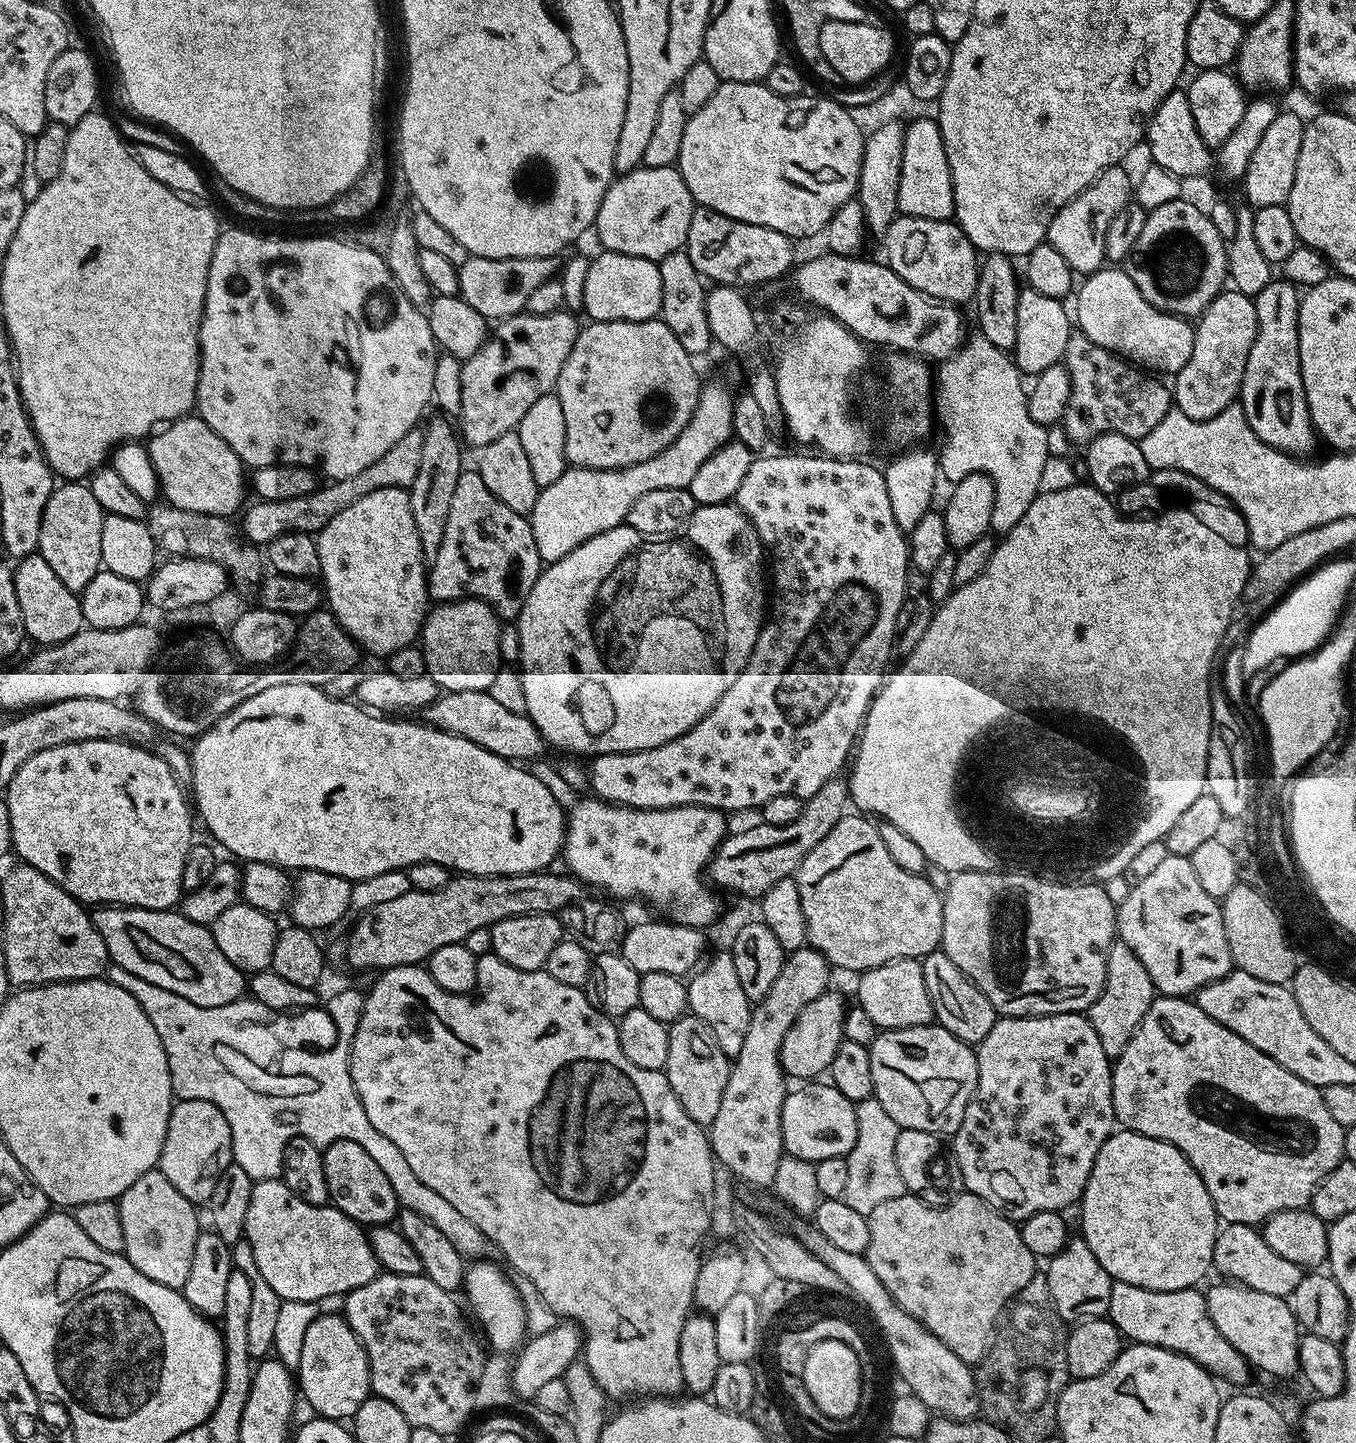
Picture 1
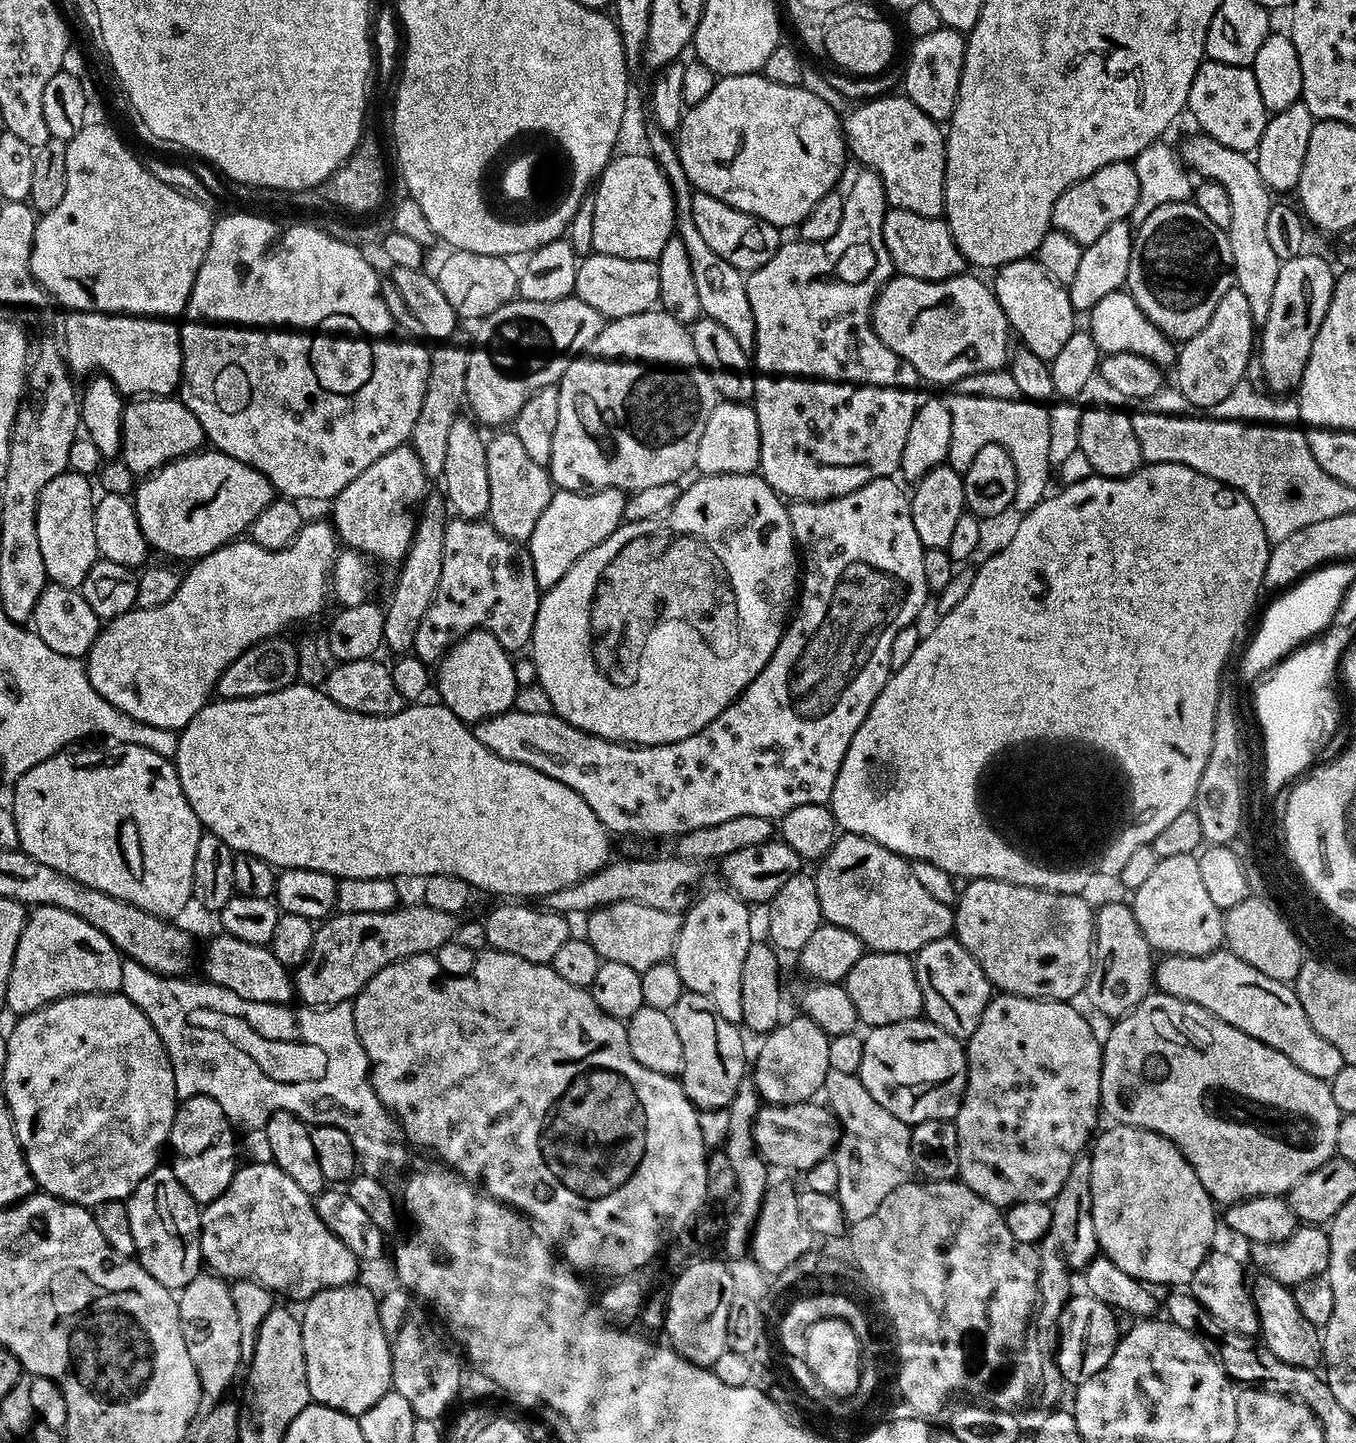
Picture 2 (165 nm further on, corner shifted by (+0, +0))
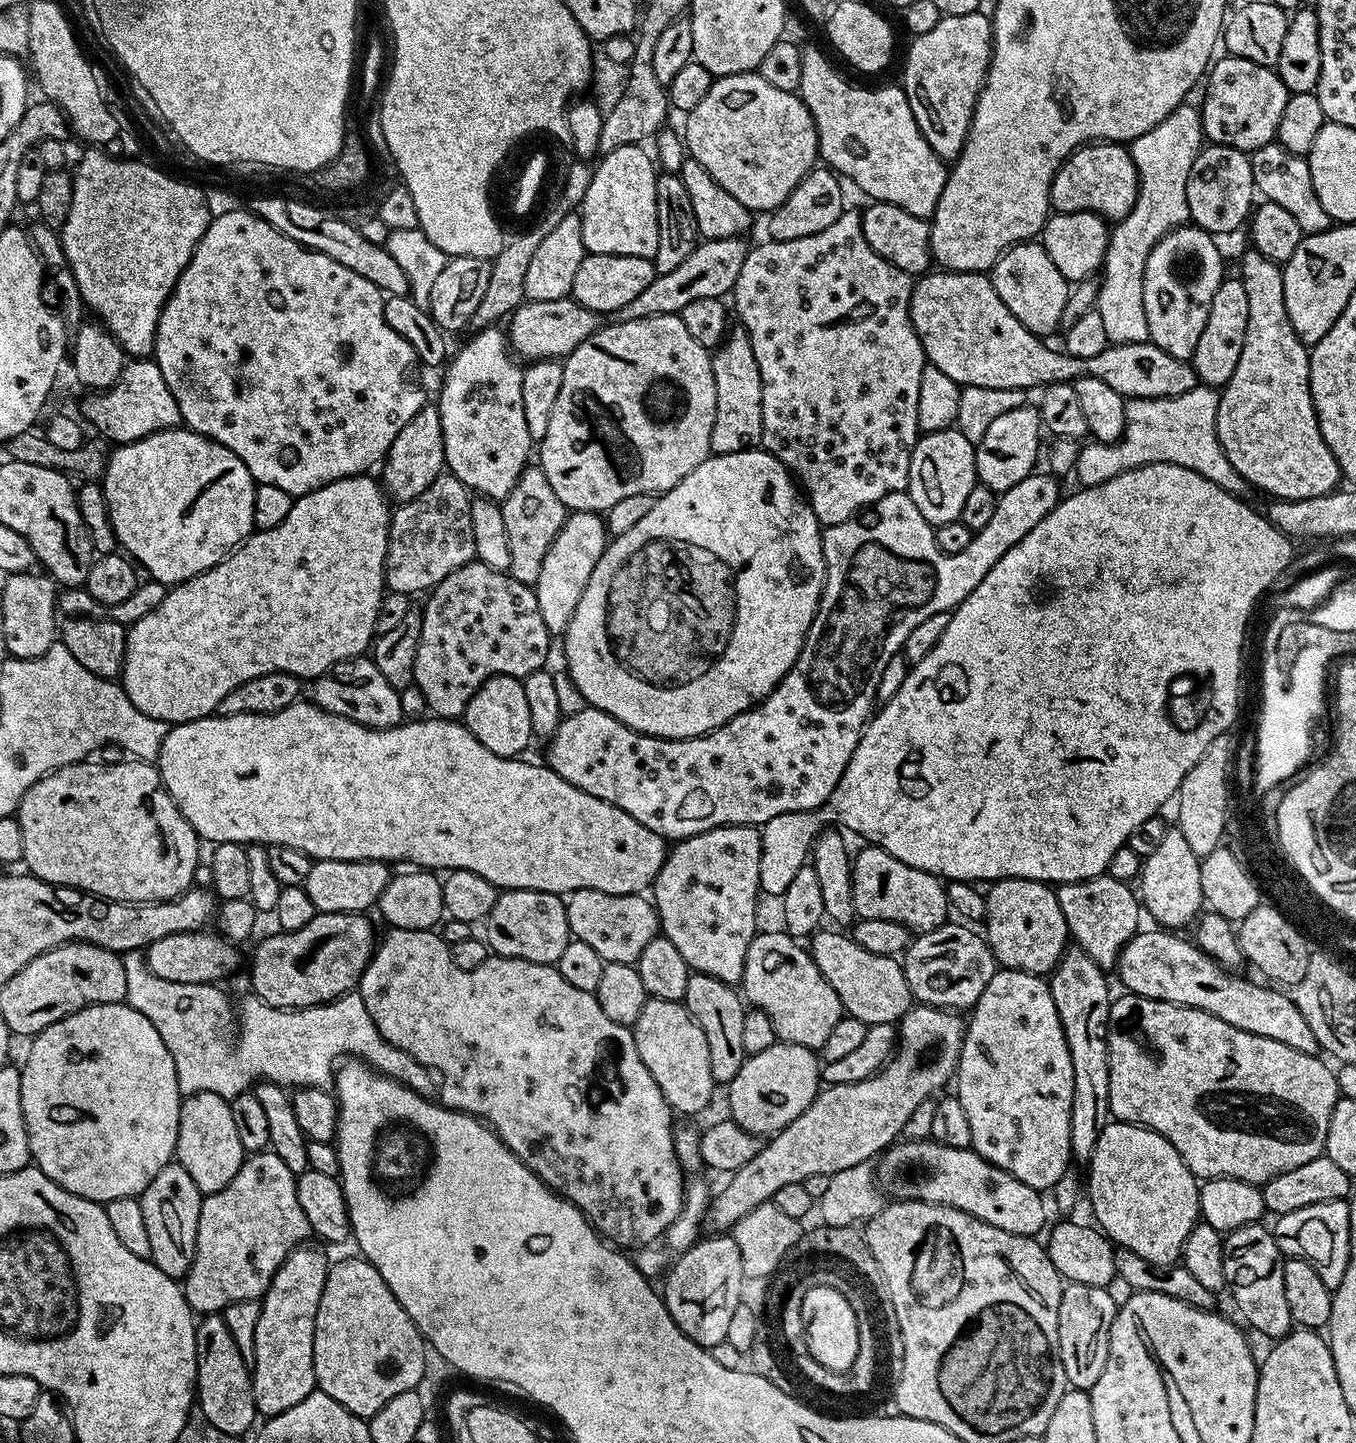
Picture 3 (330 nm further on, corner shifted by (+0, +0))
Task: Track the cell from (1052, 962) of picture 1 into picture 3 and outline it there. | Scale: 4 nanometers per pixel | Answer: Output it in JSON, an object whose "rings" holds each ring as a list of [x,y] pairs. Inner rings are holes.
{"rings":[[[1013,876],[1009,880],[995,881],[989,888],[992,889],[987,889],[986,892],[986,914],[982,921],[982,932],[997,965],[1023,972],[1051,973],[1070,944],[1066,918],[1062,918],[1062,906],[1058,906],[1055,891],[1041,880],[1023,880]]]}

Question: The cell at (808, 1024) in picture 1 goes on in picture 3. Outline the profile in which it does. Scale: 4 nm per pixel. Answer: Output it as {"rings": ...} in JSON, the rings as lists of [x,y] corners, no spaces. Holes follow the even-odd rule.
{"rings":[[[777,1042],[770,1046],[770,1050],[762,1050],[762,1054],[748,1056],[738,1074],[734,1074],[734,1078],[727,1081],[726,1088],[727,1115],[730,1119],[738,1126],[742,1126],[742,1130],[761,1138],[768,1138],[782,1131],[790,1122],[794,1122],[794,1118],[798,1118],[798,1114],[802,1114],[808,1109],[810,1102],[814,1102],[817,1092],[822,1088],[822,1064],[817,1053],[811,1048]]]}

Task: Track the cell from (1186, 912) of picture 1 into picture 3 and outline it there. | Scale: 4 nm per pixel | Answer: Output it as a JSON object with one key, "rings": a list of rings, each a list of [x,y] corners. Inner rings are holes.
{"rings":[[[1169,827],[1166,838],[1162,838],[1154,854],[1143,857],[1138,877],[1138,896],[1143,907],[1157,920],[1157,925],[1168,930],[1184,930],[1201,915],[1205,907],[1202,894],[1202,874],[1200,873],[1201,857],[1190,850],[1186,838],[1182,838],[1179,827]]]}

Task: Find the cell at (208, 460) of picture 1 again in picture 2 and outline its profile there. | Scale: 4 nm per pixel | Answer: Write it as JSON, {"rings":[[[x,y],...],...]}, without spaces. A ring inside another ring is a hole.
{"rings":[[[150,396],[133,399],[124,405],[119,459],[130,466],[137,478],[150,476],[163,464],[188,456],[191,452],[199,452],[205,444],[202,422],[190,414],[190,410],[179,398]]]}

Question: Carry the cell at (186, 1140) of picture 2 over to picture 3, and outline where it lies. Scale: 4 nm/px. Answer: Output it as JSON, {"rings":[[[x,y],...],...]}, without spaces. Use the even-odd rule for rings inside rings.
{"rings":[[[194,1092],[183,1097],[175,1159],[184,1167],[186,1174],[194,1178],[194,1186],[198,1186],[201,1194],[217,1192],[227,1186],[246,1159],[229,1101],[209,1092]]]}

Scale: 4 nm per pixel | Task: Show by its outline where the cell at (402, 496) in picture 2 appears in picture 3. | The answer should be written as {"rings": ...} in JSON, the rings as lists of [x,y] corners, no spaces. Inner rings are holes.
{"rings":[[[425,403],[424,408],[418,410],[418,414],[414,414],[414,418],[410,418],[410,422],[406,422],[406,426],[402,426],[398,438],[394,438],[394,446],[390,446],[388,455],[382,461],[383,468],[382,487],[385,493],[396,502],[418,498],[418,494],[422,494],[422,490],[426,490],[426,486],[430,486],[430,482],[434,482],[434,478],[438,478],[445,471],[442,418],[440,417],[440,409],[435,403]]]}

